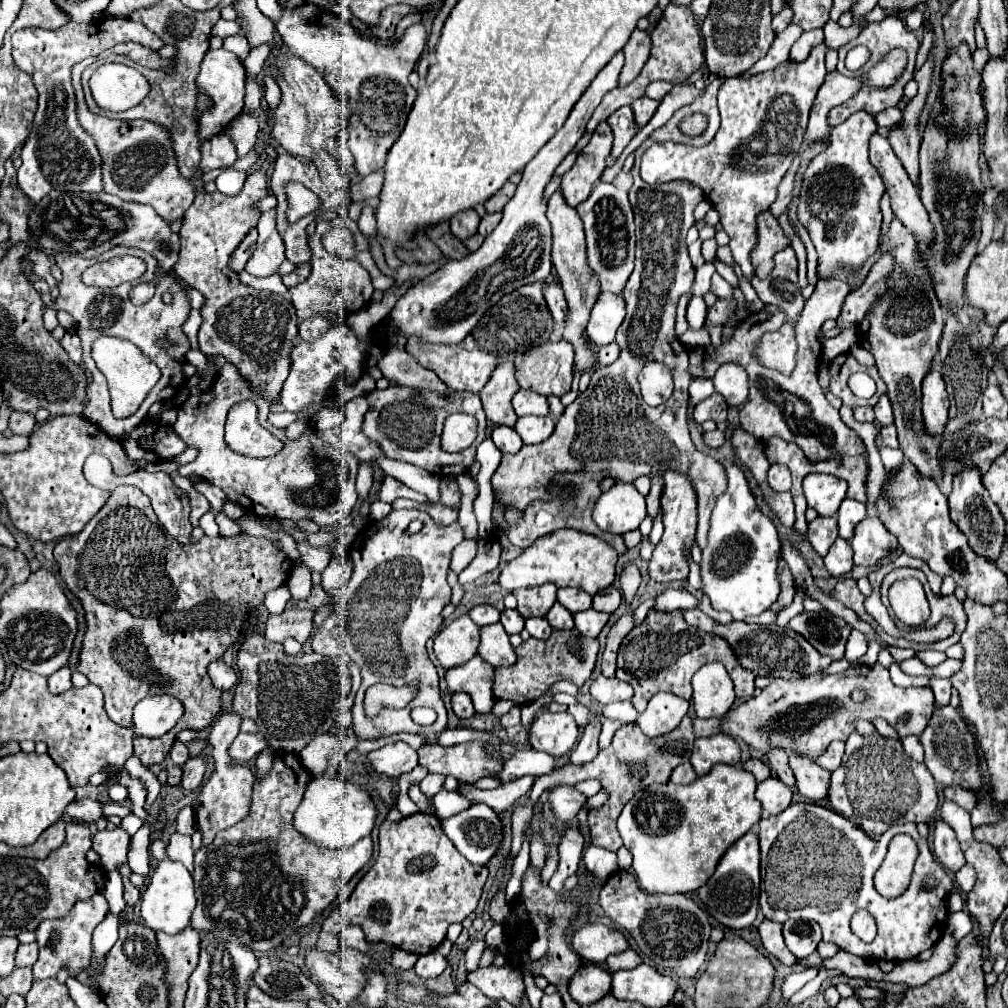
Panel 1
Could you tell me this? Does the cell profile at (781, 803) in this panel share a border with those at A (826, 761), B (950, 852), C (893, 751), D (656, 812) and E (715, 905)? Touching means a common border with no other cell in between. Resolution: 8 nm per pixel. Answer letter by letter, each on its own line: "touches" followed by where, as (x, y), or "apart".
A: apart
B: apart
C: apart
D: touches (757, 798)
E: apart

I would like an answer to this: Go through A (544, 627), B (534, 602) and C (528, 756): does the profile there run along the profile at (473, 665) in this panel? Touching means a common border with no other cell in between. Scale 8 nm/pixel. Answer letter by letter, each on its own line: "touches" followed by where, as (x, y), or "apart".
A: apart
B: apart
C: apart

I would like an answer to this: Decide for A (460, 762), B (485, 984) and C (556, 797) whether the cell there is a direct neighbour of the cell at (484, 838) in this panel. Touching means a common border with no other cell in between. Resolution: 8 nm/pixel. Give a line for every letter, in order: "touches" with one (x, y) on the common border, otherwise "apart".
A: apart
B: apart
C: apart

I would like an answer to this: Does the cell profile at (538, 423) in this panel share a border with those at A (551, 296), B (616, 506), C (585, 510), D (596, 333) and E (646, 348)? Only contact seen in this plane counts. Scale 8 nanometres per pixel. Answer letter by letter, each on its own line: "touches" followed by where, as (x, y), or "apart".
A: apart
B: apart
C: apart
D: apart
E: touches (544, 440)

